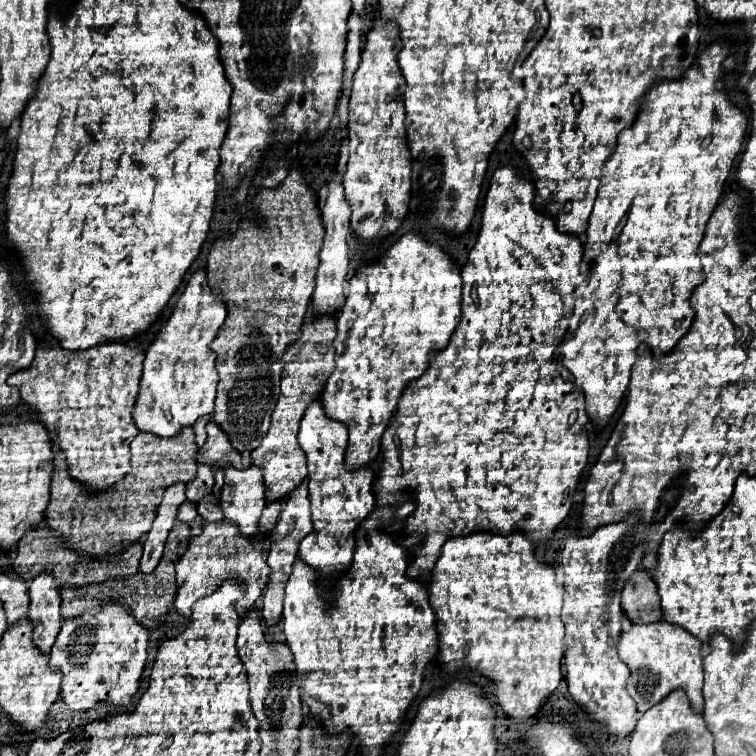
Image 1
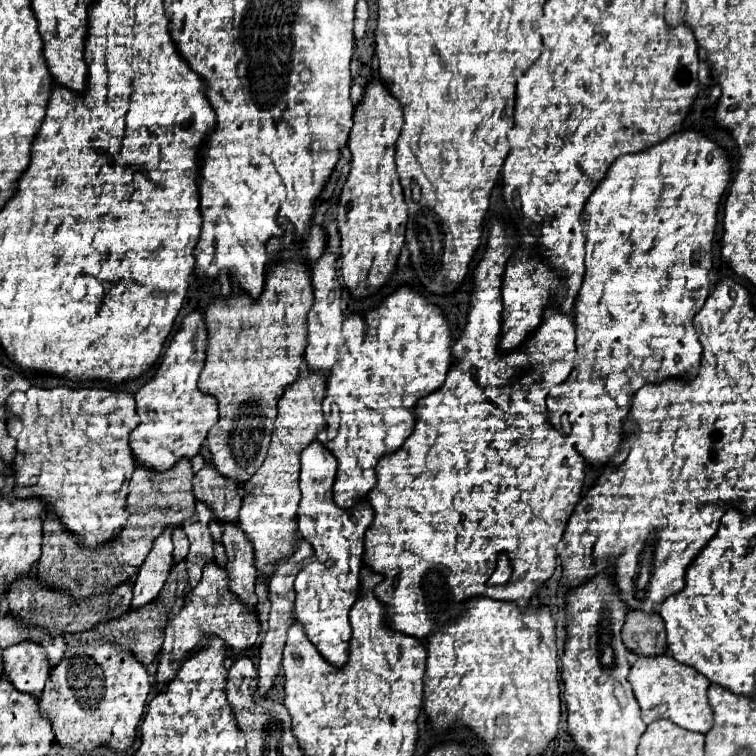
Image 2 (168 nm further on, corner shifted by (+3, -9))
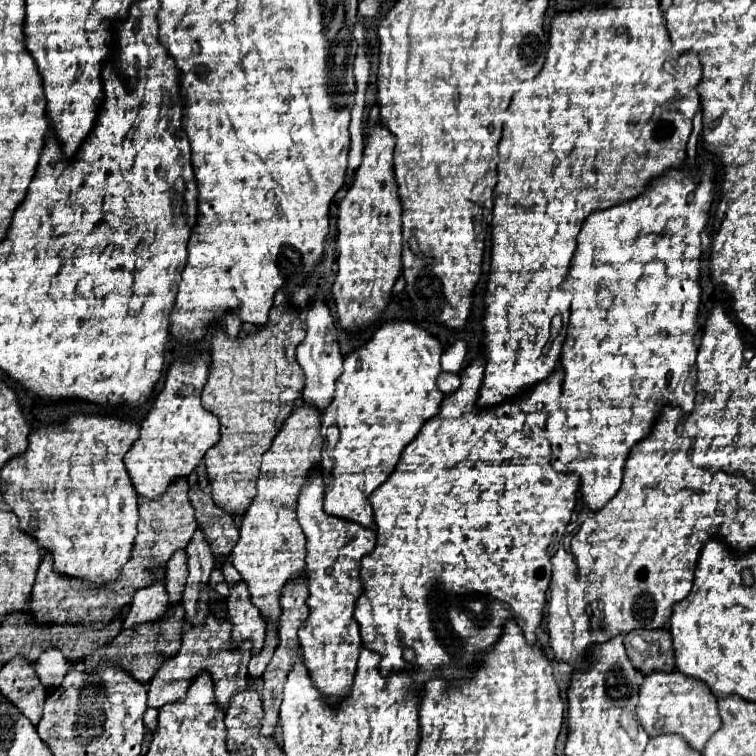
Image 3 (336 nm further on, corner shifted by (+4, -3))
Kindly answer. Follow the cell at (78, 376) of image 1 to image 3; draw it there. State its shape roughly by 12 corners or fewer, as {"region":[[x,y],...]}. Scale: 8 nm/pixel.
{"region":[[70,416],[30,434],[2,496],[54,558],[104,586],[130,560],[138,426]]}

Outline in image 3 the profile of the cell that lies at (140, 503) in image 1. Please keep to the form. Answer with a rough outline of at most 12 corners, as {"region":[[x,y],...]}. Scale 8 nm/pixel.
{"region":[[188,482],[140,502],[132,558],[98,590],[52,570],[32,590],[36,624],[106,626],[154,584],[196,526]]}

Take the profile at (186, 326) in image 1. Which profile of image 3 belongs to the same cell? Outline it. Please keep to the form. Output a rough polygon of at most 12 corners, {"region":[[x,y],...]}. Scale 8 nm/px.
{"region":[[200,356],[170,366],[124,458],[158,500],[220,440]]}

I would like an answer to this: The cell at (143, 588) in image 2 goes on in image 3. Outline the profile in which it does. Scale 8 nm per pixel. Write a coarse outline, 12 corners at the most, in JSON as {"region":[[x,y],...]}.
{"region":[[164,574],[134,594],[124,628],[158,622],[168,608]]}

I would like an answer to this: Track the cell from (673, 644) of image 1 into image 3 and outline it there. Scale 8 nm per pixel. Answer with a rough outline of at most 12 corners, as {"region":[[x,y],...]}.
{"region":[[680,672],[644,678],[638,720],[650,738],[678,734],[704,750],[722,726],[702,682]]}

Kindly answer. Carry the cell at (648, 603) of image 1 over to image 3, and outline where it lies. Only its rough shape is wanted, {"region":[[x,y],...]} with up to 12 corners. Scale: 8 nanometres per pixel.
{"region":[[668,630],[624,636],[628,658],[644,676],[674,672]]}

